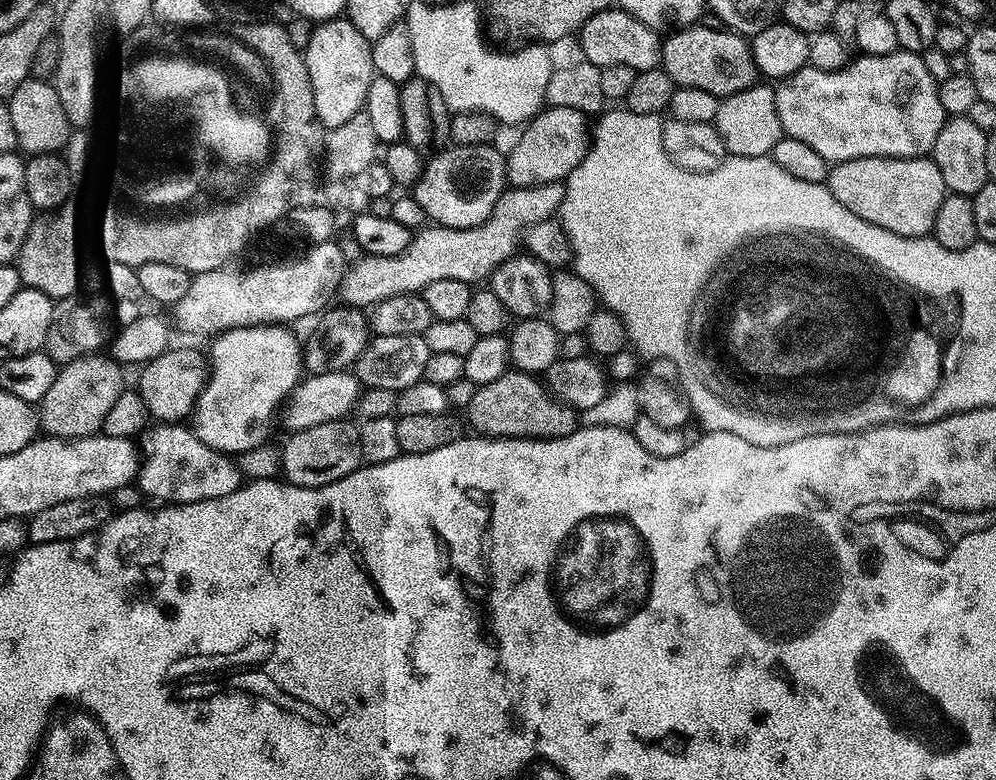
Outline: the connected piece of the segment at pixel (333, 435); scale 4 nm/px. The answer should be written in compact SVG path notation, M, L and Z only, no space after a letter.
M348 418L331 420L292 432L280 449L283 479L303 488L321 488L346 478L361 467L360 429L350 421Z

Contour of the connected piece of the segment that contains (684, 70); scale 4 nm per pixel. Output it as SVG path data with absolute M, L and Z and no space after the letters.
M723 26L700 27L681 27L671 33L673 36L669 40L667 37L663 41L660 50L662 67L677 86L698 86L698 90L710 90L710 94L723 98L738 94L757 83L752 45L745 37Z

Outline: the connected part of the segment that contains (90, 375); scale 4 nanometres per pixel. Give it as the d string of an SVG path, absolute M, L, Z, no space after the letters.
M89 354L80 356L77 360L67 361L57 371L54 386L50 386L50 390L46 390L46 394L40 399L38 405L39 427L47 435L58 436L62 440L77 440L83 436L97 435L103 429L106 414L110 414L114 402L118 402L118 394L125 391L124 372L125 369L108 354Z

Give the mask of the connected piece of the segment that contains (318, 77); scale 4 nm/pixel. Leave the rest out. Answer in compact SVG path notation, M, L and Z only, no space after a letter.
M346 18L326 20L315 25L308 45L302 53L309 71L309 82L313 88L314 116L325 129L342 126L363 109L364 99L370 90L374 75L372 66L372 44Z

